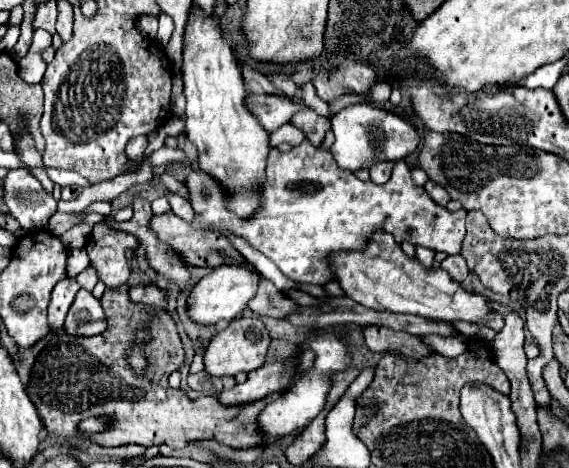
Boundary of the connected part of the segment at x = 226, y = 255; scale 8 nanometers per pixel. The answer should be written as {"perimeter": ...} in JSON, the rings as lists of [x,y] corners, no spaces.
{"perimeter":[[[172,211],[153,215],[150,225],[166,245],[174,247],[180,255],[186,255],[190,265],[216,267],[220,263],[238,263],[244,259],[224,235],[194,231]]]}

